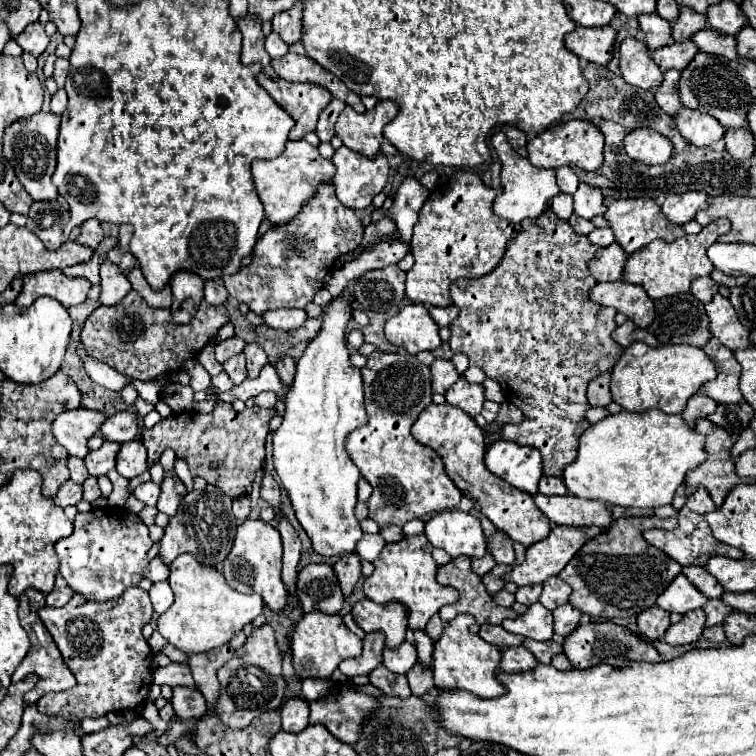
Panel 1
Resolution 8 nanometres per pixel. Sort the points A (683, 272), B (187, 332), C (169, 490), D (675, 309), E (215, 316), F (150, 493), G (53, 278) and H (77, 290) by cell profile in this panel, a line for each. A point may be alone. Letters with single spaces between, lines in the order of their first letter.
A
B E
C
D
F
G H

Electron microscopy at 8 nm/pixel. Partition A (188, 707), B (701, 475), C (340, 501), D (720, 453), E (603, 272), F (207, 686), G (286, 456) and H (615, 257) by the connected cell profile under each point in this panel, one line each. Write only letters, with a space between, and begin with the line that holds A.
A
B D
C G
E H
F

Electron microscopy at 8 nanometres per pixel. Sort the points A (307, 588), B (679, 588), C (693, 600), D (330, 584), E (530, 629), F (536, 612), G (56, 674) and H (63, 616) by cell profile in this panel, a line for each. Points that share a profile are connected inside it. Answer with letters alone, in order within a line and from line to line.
A D
B C
E F
G
H

